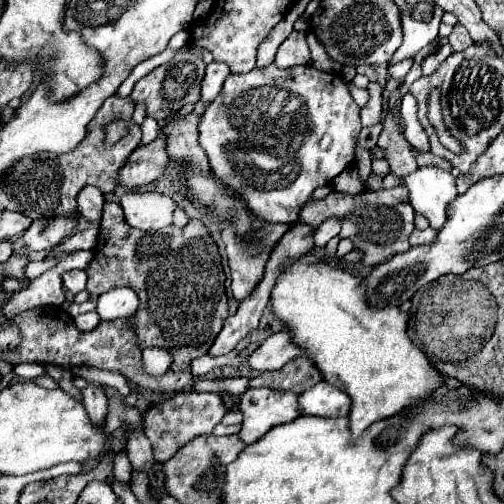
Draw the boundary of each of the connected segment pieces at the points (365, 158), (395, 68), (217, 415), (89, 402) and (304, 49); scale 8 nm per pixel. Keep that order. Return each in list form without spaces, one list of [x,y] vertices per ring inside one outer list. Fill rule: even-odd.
[[[356,147],[356,167],[360,171],[360,181],[366,183],[366,179],[370,177],[372,173],[372,161],[370,161],[370,151],[362,149],[362,147]]]
[[[408,57],[408,59],[404,59],[404,61],[396,63],[396,65],[392,65],[392,67],[388,69],[388,75],[392,75],[392,77],[398,79],[398,81],[402,81],[402,79],[408,75],[412,63],[414,63],[414,57]]]
[[[176,393],[166,403],[152,405],[144,413],[144,435],[152,443],[154,459],[164,463],[194,437],[212,433],[214,425],[220,423],[224,413],[226,413],[226,409],[224,409],[222,397],[218,393]]]
[[[92,383],[86,389],[82,389],[84,393],[84,409],[92,421],[92,425],[104,425],[104,419],[108,415],[108,397],[104,395],[102,387]]]
[[[292,31],[288,39],[278,47],[274,63],[280,69],[306,65],[310,61],[310,49],[306,45],[306,33],[304,31]]]

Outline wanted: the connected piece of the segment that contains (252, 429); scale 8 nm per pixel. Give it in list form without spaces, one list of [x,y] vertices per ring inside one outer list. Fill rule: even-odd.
[[[266,387],[246,389],[238,407],[242,413],[242,429],[238,431],[238,437],[246,445],[258,441],[274,425],[288,423],[300,415],[296,393]]]

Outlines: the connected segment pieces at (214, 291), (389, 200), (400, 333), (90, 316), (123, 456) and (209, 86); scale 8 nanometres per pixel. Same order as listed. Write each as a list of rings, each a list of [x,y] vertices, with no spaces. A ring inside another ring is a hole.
[[[106,203],[92,255],[86,267],[88,293],[102,295],[110,287],[132,287],[140,299],[134,325],[140,349],[166,349],[172,353],[172,371],[190,371],[192,359],[208,353],[228,317],[220,253],[206,225],[192,219],[182,229],[170,225],[146,233],[124,221],[118,203]]]
[[[396,187],[396,189],[380,189],[380,191],[366,189],[358,195],[342,195],[332,191],[324,199],[308,201],[308,205],[304,205],[300,213],[300,221],[318,227],[328,217],[340,217],[342,219],[340,237],[352,239],[354,247],[364,251],[362,263],[372,267],[384,263],[396,253],[404,253],[410,249],[408,237],[414,231],[414,215],[416,211],[408,201],[408,189]]]
[[[304,253],[298,259],[292,259],[284,265],[282,273],[276,279],[270,295],[272,311],[278,321],[282,321],[292,341],[306,351],[306,357],[318,367],[324,381],[340,387],[352,401],[352,409],[348,413],[352,437],[358,437],[368,423],[376,423],[382,419],[390,419],[398,415],[402,409],[410,409],[428,399],[434,389],[444,385],[444,375],[430,365],[428,357],[414,347],[408,337],[408,319],[410,315],[400,311],[400,307],[378,309],[368,305],[364,293],[364,279],[356,273],[350,273],[342,267],[332,267],[320,255]]]
[[[96,311],[74,317],[74,323],[76,323],[76,327],[78,327],[80,331],[92,331],[100,321],[102,321],[102,319],[100,319],[100,315],[98,315]]]
[[[116,453],[113,459],[113,472],[118,481],[128,483],[132,476],[133,468],[126,453]]]
[[[214,61],[214,63],[210,63],[206,67],[206,75],[202,79],[202,93],[200,93],[200,97],[202,97],[204,103],[210,103],[220,93],[222,85],[224,85],[224,79],[228,77],[228,73],[230,73],[230,69],[224,63],[216,63]]]

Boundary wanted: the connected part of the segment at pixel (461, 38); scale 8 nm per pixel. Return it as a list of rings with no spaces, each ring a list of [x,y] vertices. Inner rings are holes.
[[[456,25],[454,31],[452,31],[452,35],[448,37],[448,41],[450,41],[450,45],[452,45],[454,51],[464,51],[466,47],[470,47],[474,43],[472,37],[470,37],[470,33],[468,33],[468,29],[464,25]]]

